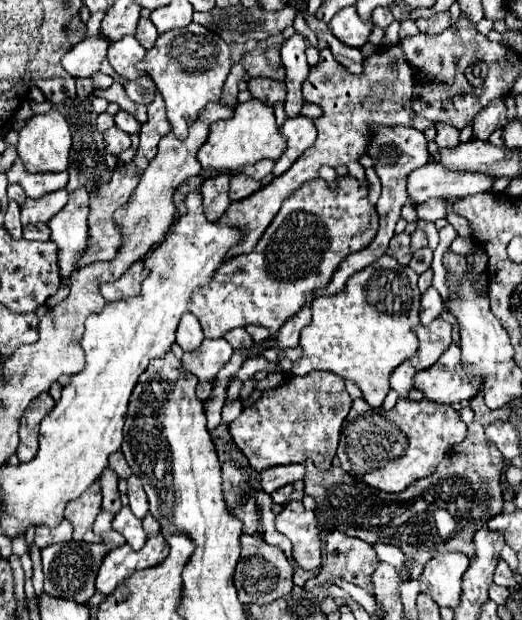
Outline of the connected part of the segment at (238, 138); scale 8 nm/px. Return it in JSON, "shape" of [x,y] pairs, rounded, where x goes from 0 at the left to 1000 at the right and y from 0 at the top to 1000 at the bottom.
{"shape":[[[477,160],[469,166],[458,166],[446,176],[446,185],[439,192],[416,195],[400,208],[400,221],[389,231],[389,237],[377,247],[377,256],[389,273],[416,273],[416,276],[454,276],[466,266],[492,263],[500,256],[531,260],[546,247],[546,221],[538,218],[534,205],[527,202],[523,173],[496,163]]]}

